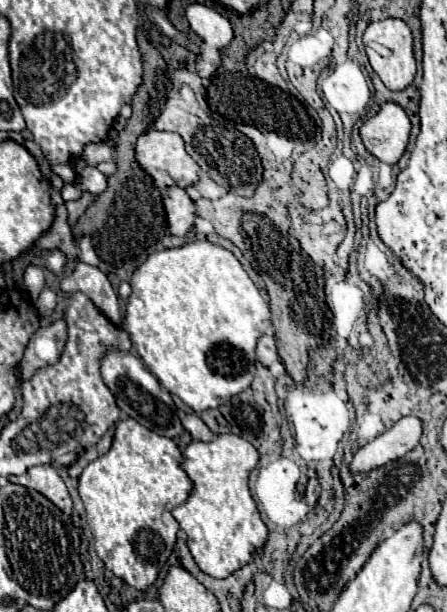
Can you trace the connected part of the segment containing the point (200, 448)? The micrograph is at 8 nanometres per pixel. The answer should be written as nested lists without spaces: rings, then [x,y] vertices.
[[[221,434],[211,442],[193,440],[183,452],[183,470],[195,488],[183,506],[173,508],[173,518],[187,532],[187,546],[197,566],[213,578],[227,578],[249,564],[267,540],[267,526],[259,518],[247,484],[249,472],[257,462],[257,448],[235,434]]]

